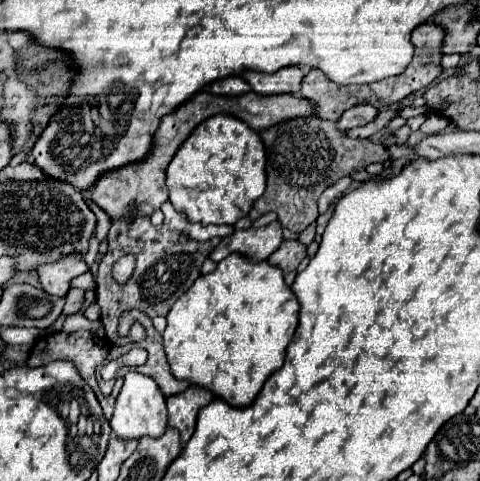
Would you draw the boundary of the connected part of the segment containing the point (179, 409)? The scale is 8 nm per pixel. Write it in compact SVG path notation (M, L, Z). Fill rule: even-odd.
M188 386L184 392L168 398L168 426L180 430L182 444L186 444L194 432L200 406L210 404L212 392L200 386Z

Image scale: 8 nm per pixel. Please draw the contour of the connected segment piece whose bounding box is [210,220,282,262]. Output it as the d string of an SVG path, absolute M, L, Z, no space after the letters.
M278 220L270 222L262 228L248 228L248 230L236 230L230 236L224 236L222 242L212 250L210 258L214 262L220 262L232 252L242 252L254 260L266 260L282 242L282 226Z

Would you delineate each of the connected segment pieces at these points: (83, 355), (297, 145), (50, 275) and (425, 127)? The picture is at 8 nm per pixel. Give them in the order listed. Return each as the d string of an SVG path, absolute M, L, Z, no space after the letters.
M54 332L50 336L44 336L40 338L34 348L32 348L32 354L28 358L28 366L42 366L42 364L48 364L52 360L72 360L78 368L78 372L82 374L82 378L92 386L92 390L98 394L98 400L102 402L102 410L106 414L106 418L112 416L114 412L114 402L116 402L116 396L118 396L118 390L120 386L114 386L114 392L110 396L104 396L98 388L98 382L96 382L96 366L102 364L106 358L108 358L108 352L110 352L110 344L108 340L102 340L98 336L92 336L92 334L66 334L66 332Z
M318 116L282 122L266 132L260 132L260 136L268 154L268 184L266 192L254 202L248 216L256 220L272 210L278 214L280 224L292 232L302 232L312 222L316 222L316 218L320 216L318 198L330 184L334 184L338 178L364 170L372 162L386 162L390 158L390 152L382 144L346 138L334 122L322 120Z
M76 252L60 258L58 262L42 264L38 268L42 288L54 296L66 296L68 282L84 272L88 272L88 264L82 258L82 254L76 254Z
M430 114L426 118L426 122L420 126L420 130L426 134L436 134L436 132L444 132L448 128L448 124L450 124L448 118L444 118L440 114Z

